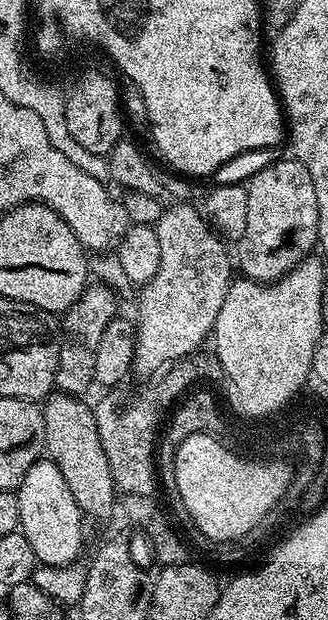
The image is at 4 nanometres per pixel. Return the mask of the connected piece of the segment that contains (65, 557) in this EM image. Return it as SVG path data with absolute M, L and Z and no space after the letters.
M49 458L38 460L24 482L16 489L20 502L20 531L36 554L38 564L48 568L65 568L73 565L82 552L82 522L84 515L64 482L60 469Z

